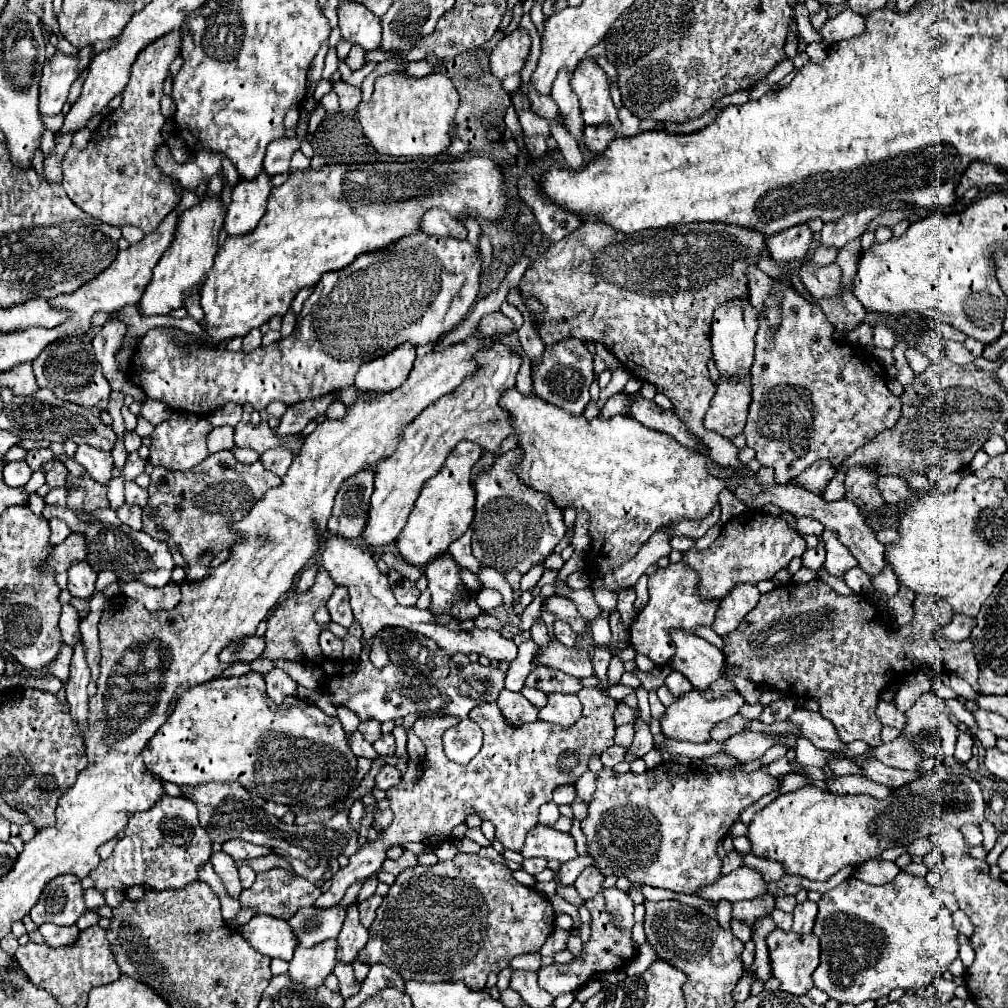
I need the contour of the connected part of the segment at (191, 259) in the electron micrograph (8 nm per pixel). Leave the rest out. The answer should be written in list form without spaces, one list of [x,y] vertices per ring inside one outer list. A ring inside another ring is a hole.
[[[203,197],[199,205],[187,209],[187,213],[179,215],[177,235],[171,243],[171,249],[163,253],[159,263],[153,269],[153,277],[147,283],[141,301],[137,305],[141,317],[153,317],[153,315],[169,315],[177,307],[183,307],[187,295],[197,291],[201,283],[207,279],[207,271],[213,265],[213,257],[217,253],[217,235],[223,227],[225,209],[221,207],[221,199]]]

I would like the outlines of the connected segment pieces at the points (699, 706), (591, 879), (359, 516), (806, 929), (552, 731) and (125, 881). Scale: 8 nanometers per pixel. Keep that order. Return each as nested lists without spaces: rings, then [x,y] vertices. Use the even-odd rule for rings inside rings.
[[[691,689],[687,693],[683,693],[681,697],[677,697],[667,709],[665,715],[659,719],[661,723],[661,731],[665,737],[675,739],[675,741],[689,741],[689,743],[703,743],[709,741],[709,731],[715,723],[733,717],[739,707],[743,705],[743,697],[737,691],[727,691],[727,693],[719,693],[719,691],[701,691],[701,689]]]
[[[591,865],[591,867],[585,867],[583,873],[575,879],[575,889],[587,901],[599,893],[599,881],[603,881],[603,875],[599,877],[599,869]]]
[[[357,473],[355,477],[349,477],[335,497],[333,515],[327,523],[329,533],[347,539],[361,537],[369,523],[371,495],[373,495],[373,473]]]
[[[805,901],[805,903],[797,903],[795,911],[793,911],[793,931],[795,933],[811,933],[813,931],[813,921],[817,915],[817,905],[813,901]]]
[[[583,687],[577,693],[583,703],[583,715],[573,727],[561,727],[547,721],[535,721],[529,725],[513,727],[503,717],[497,703],[483,703],[469,713],[469,719],[481,723],[483,731],[483,747],[467,765],[451,763],[443,755],[441,735],[445,729],[455,727],[459,717],[421,717],[415,721],[413,731],[425,743],[425,759],[421,763],[423,775],[417,781],[403,781],[391,789],[387,789],[387,799],[391,803],[393,821],[387,829],[383,829],[375,841],[367,841],[355,855],[349,857],[349,865],[339,869],[333,875],[333,885],[325,891],[315,907],[335,907],[347,887],[361,879],[373,877],[383,861],[385,851],[393,845],[407,843],[425,843],[425,845],[441,845],[453,837],[453,829],[469,815],[479,815],[495,825],[495,837],[511,851],[521,851],[527,831],[537,825],[537,813],[543,803],[551,801],[551,793],[561,783],[575,783],[589,767],[589,759],[593,755],[601,755],[605,749],[613,745],[615,737],[615,707],[617,701],[603,693],[599,687]],[[563,751],[581,751],[581,763],[575,773],[565,775],[557,769],[557,757]]]
[[[163,795],[151,809],[129,817],[125,835],[117,843],[113,855],[101,861],[89,877],[95,881],[99,893],[105,893],[111,887],[127,891],[133,885],[149,885],[157,891],[185,889],[189,883],[199,881],[199,867],[209,863],[211,853],[213,841],[201,827],[193,801]]]

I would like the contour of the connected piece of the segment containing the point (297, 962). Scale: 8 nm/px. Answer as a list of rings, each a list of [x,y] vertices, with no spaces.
[[[325,941],[315,947],[297,947],[293,959],[289,961],[289,977],[305,987],[319,987],[323,979],[333,971],[337,961],[337,941]]]

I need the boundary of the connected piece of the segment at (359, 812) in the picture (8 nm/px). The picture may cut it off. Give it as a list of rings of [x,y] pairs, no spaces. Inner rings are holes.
[[[357,799],[357,801],[353,803],[353,807],[349,809],[351,827],[353,827],[355,831],[359,831],[359,829],[361,829],[361,817],[363,817],[363,813],[365,813],[365,809],[363,809],[363,803],[361,803],[361,799]]]

